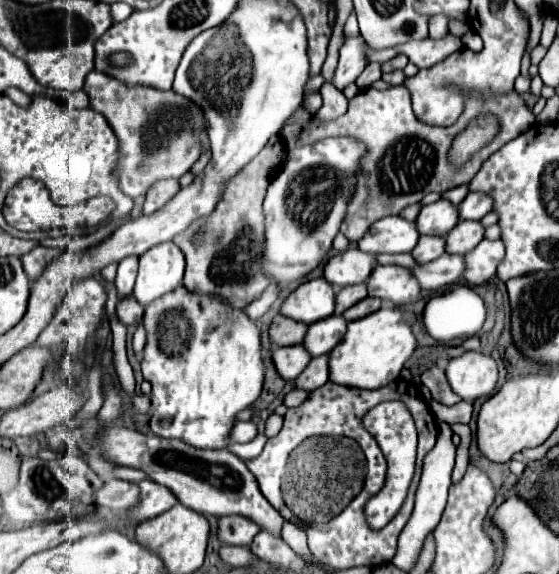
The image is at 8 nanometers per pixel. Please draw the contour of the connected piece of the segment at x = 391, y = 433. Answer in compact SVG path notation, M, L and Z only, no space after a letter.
M382 402L382 404L374 406L364 416L364 426L376 438L378 446L382 448L382 452L388 460L386 486L374 498L370 498L368 504L366 504L368 524L372 528L382 528L400 510L400 506L406 498L408 486L410 486L410 480L412 480L412 474L414 474L414 460L416 460L416 426L414 426L414 420L412 420L410 412L406 410L406 406L402 406L402 402Z

